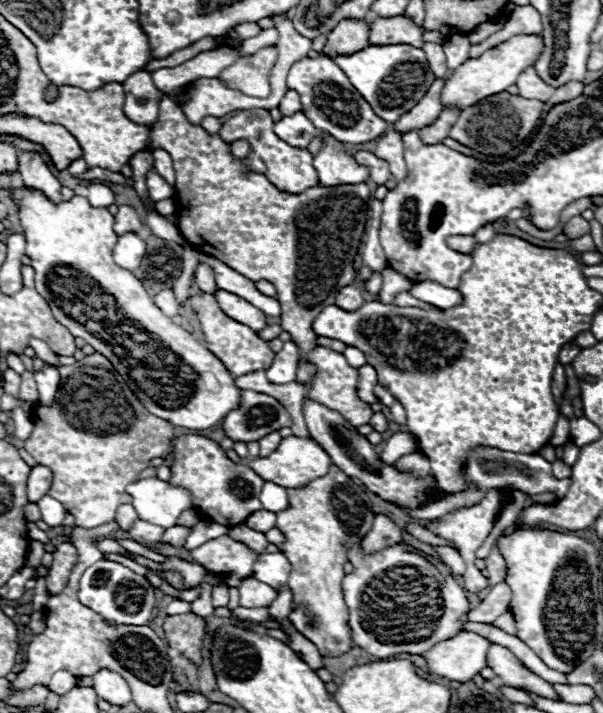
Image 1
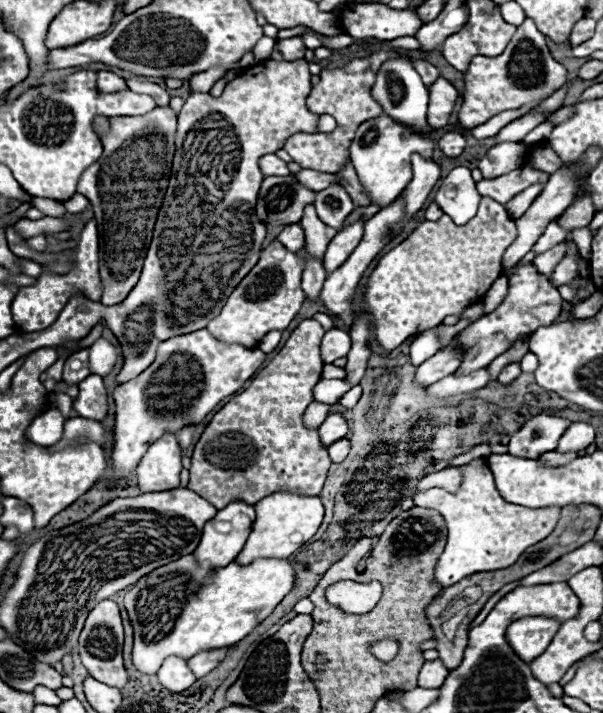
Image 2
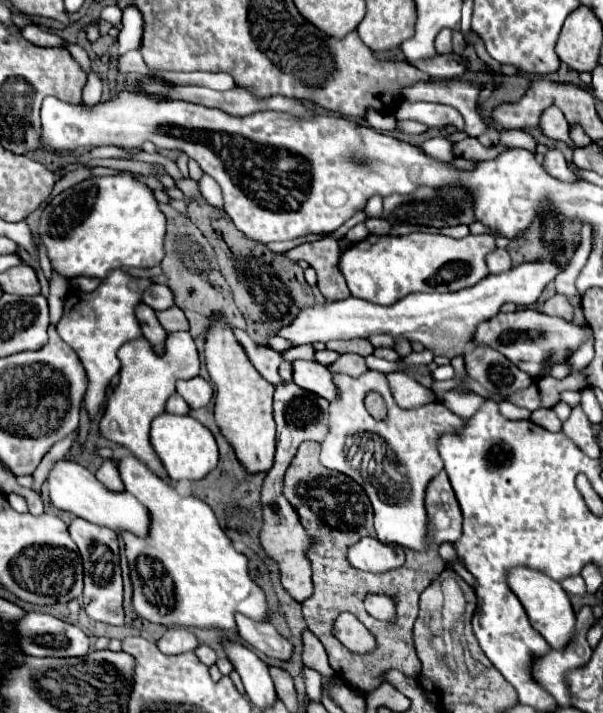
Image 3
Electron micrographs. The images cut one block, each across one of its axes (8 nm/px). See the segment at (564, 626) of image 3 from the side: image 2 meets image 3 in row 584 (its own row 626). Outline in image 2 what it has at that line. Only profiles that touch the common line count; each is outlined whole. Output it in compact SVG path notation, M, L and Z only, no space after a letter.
M528 616L526 620L516 620L514 624L508 626L506 638L514 648L514 652L524 662L530 664L536 656L540 656L548 648L550 640L556 636L558 626L560 624L554 618Z

